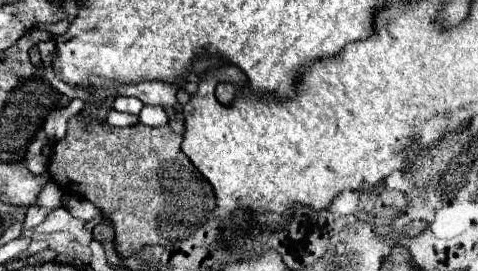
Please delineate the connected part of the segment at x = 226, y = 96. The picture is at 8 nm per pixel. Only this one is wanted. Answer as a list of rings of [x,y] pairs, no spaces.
[[[220,84],[216,88],[216,98],[222,102],[222,104],[230,104],[234,100],[234,94],[236,94],[236,88],[232,84]]]

